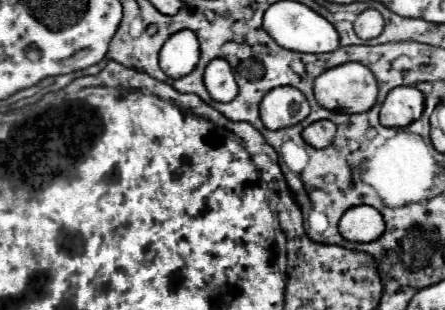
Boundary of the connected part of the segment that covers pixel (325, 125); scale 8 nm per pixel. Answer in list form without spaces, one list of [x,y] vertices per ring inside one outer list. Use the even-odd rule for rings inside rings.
[[[331,120],[313,122],[303,130],[303,140],[313,148],[327,148],[335,138],[335,124]]]

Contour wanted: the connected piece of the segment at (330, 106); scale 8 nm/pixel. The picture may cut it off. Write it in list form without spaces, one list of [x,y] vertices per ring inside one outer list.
[[[347,62],[315,78],[315,98],[327,110],[367,112],[377,102],[377,80],[361,62]]]

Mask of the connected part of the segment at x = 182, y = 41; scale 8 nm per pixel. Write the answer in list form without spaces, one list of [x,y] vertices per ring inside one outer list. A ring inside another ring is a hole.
[[[181,30],[169,36],[159,52],[159,66],[173,80],[187,76],[197,66],[197,62],[199,40],[191,30]]]

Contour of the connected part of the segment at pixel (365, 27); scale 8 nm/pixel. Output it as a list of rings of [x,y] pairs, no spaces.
[[[369,8],[357,16],[357,20],[353,22],[353,28],[361,40],[371,40],[383,32],[383,24],[385,24],[383,16],[377,10]]]

